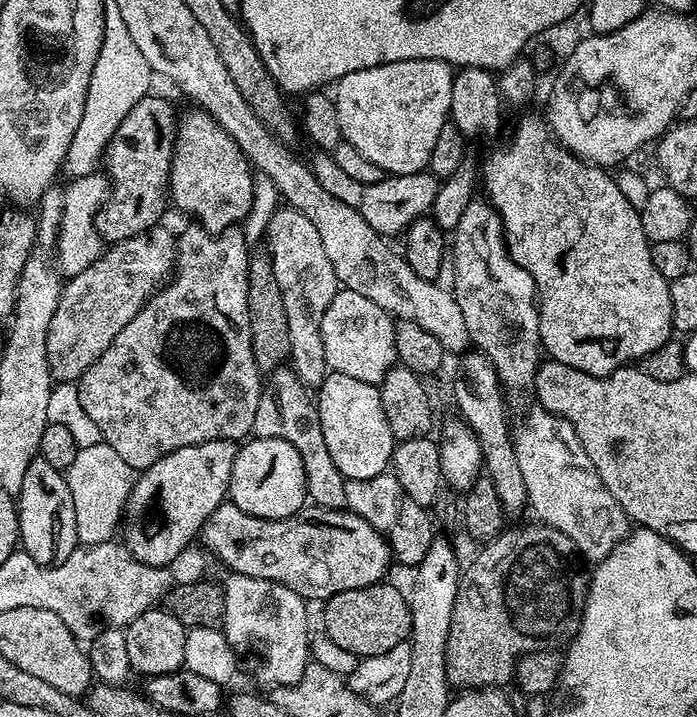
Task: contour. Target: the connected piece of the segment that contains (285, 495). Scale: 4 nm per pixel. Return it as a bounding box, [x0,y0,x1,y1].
[227,438,307,520]

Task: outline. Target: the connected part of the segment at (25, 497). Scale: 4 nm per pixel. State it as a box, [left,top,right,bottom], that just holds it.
[16,458,78,564]

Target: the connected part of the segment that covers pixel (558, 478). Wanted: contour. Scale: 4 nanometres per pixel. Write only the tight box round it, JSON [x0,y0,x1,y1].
[512,406,630,561]

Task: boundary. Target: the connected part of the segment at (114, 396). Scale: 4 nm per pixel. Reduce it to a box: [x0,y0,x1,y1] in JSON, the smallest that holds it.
[78,222,262,470]

